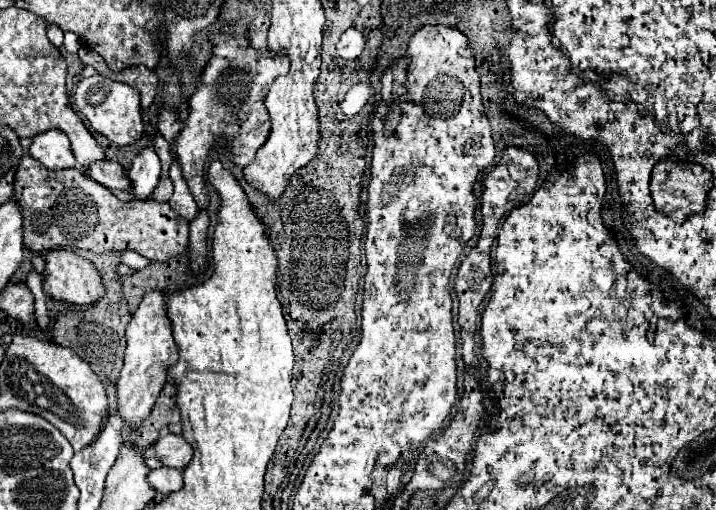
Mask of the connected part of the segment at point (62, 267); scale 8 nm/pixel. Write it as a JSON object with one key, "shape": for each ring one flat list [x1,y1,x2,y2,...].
{"shape":[[68,250,46,252,46,272,44,272,42,288,48,298,60,300,60,302,72,304,72,306,90,306,90,304,100,302,106,296,106,288,102,284,102,276,100,276,98,268,90,260,86,260,74,252,68,252]]}

